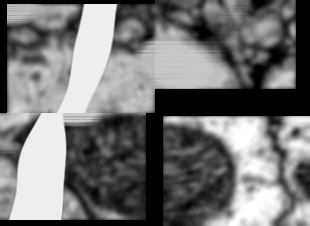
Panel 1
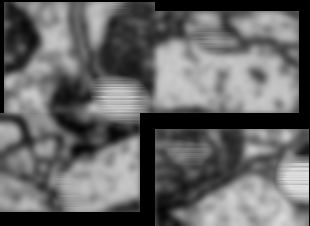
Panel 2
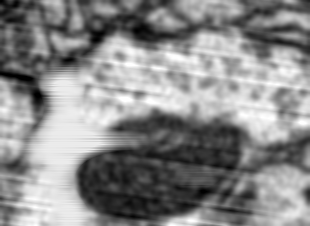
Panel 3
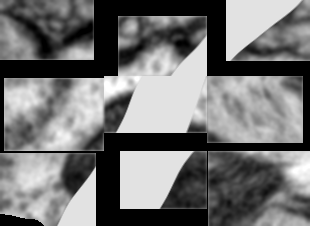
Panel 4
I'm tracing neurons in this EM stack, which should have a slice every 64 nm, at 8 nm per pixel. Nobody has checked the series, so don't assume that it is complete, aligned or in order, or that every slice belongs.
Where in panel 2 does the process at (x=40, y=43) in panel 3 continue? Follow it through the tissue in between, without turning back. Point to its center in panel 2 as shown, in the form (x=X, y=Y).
(x=18, y=161)

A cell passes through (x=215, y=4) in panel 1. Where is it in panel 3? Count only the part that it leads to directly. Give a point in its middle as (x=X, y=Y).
(x=76, y=20)

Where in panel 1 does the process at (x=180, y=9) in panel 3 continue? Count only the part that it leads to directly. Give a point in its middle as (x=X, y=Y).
(x=45, y=13)

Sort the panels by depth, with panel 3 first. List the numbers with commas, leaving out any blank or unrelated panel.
3, 4, 1, 2

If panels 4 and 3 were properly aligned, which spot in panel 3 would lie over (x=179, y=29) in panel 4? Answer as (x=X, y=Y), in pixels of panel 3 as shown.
(x=132, y=16)

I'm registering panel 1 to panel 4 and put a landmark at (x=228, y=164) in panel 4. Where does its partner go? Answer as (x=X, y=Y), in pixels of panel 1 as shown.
(x=122, y=134)

